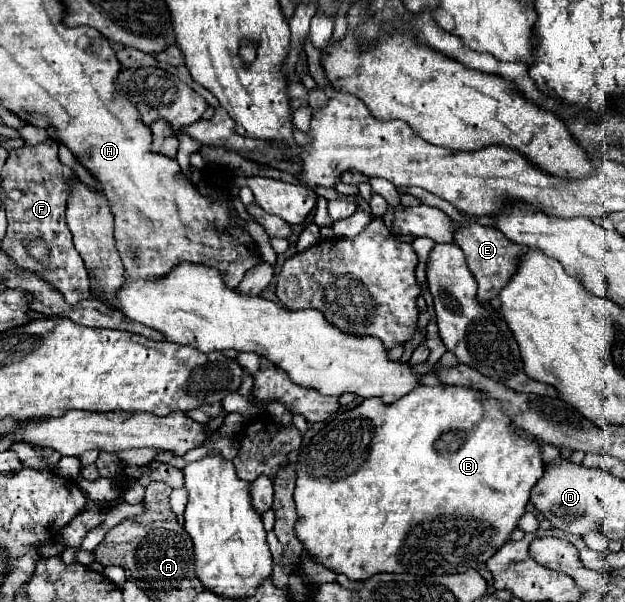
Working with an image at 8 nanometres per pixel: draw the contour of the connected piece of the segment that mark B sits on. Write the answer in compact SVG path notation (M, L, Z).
M419 385L405 397L385 403L381 397L369 397L351 411L339 411L327 421L327 425L299 449L299 461L295 465L297 485L295 485L295 505L299 521L295 523L295 533L303 543L303 549L313 555L319 563L335 573L343 573L353 581L363 581L373 573L413 573L413 575L445 575L463 573L477 569L489 557L497 553L499 547L511 537L525 507L531 497L531 489L541 479L545 463L541 459L541 443L537 439L527 439L519 433L513 419L503 411L501 401L479 393L477 389L463 385Z

